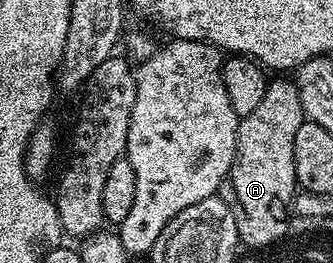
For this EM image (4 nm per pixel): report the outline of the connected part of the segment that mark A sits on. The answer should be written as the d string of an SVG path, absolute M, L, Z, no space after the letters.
M286 76L267 81L266 91L252 112L238 119L238 139L224 197L236 216L239 239L250 246L270 246L286 234L298 181L294 163L296 132L304 120L298 88Z

